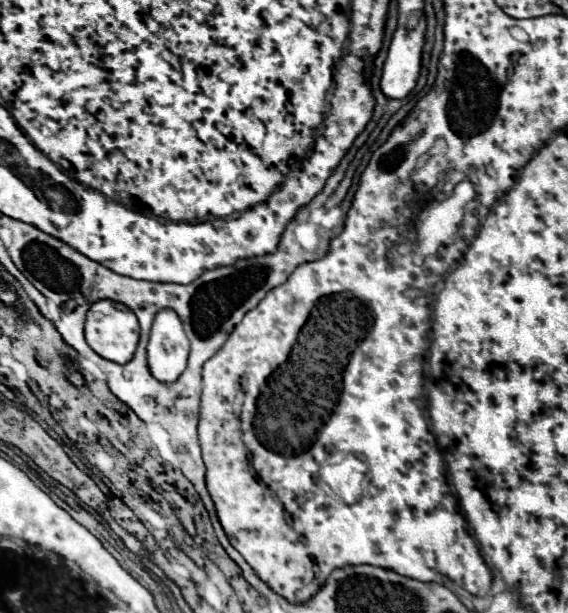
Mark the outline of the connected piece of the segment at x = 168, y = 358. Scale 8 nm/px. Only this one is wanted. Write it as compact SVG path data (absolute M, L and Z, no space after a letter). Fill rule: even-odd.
M163 310L155 316L151 338L147 344L147 364L155 380L171 384L177 382L187 366L189 340L183 332L179 316Z

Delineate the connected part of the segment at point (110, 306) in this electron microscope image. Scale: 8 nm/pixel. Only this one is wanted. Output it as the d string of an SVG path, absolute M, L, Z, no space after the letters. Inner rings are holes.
M99 300L87 312L85 340L91 346L91 350L97 352L101 358L117 364L127 364L133 358L133 352L139 342L139 322L127 306L117 304L113 300Z

